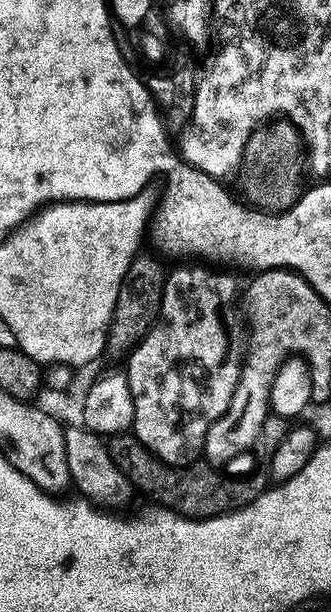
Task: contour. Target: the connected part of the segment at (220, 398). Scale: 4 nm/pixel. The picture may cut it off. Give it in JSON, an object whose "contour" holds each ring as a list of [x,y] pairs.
{"contour":[[[205,263],[178,265],[181,265],[178,269],[168,270],[155,323],[128,354],[127,376],[131,399],[135,399],[133,436],[163,463],[191,465],[204,454],[209,426],[227,411],[241,381],[243,321],[238,310],[237,313],[233,310],[233,300],[239,297],[239,285],[237,289],[237,281],[231,274],[216,273],[213,270],[216,268]]]}

